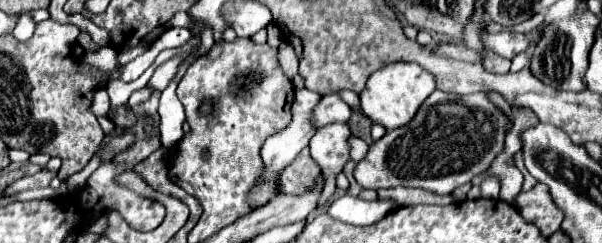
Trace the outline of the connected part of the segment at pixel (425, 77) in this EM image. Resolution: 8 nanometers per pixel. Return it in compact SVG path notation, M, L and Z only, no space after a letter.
M394 62L378 72L374 72L366 84L366 90L360 94L362 110L372 120L382 124L386 130L396 130L400 126L406 126L422 102L436 90L436 78L426 72L416 62Z

